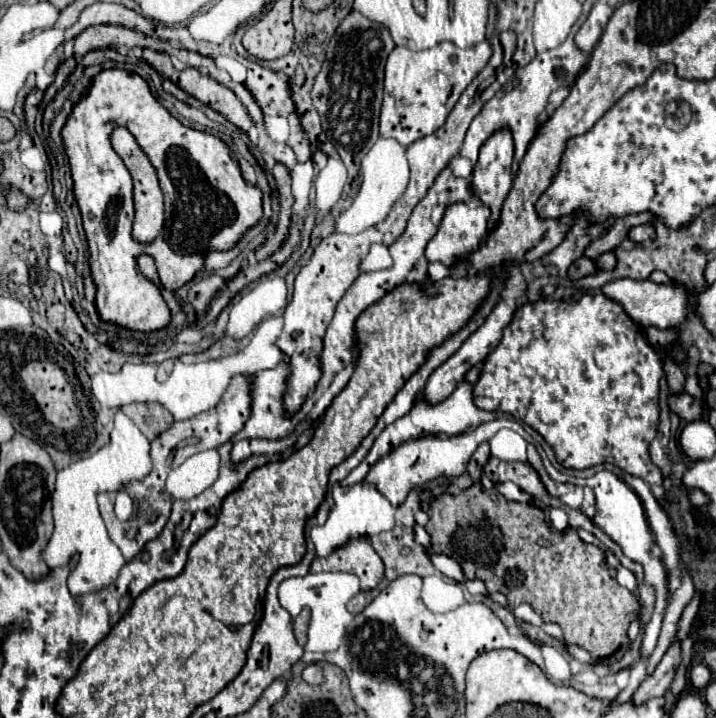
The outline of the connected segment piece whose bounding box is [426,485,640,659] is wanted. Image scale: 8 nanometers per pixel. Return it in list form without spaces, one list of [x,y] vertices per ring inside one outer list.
[[[472,485],[460,495],[442,493],[434,501],[430,501],[428,517],[430,521],[426,523],[426,531],[432,537],[434,553],[444,553],[454,559],[458,557],[458,561],[462,555],[464,561],[472,561],[494,571],[496,585],[508,597],[508,605],[514,607],[524,601],[530,603],[544,621],[558,623],[562,627],[566,645],[574,643],[586,649],[592,659],[604,659],[610,657],[616,649],[630,643],[628,627],[634,619],[638,619],[640,611],[636,595],[618,585],[616,569],[608,565],[606,555],[600,547],[584,543],[572,527],[564,531],[554,529],[548,513],[542,507],[534,503],[510,503],[494,489],[488,491],[482,485]]]

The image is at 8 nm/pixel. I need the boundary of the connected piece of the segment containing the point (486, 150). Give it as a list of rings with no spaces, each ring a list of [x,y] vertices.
[[[508,127],[494,131],[480,147],[478,163],[472,171],[472,185],[484,205],[490,207],[492,217],[488,229],[492,229],[500,217],[500,207],[512,187],[512,155],[514,141]]]

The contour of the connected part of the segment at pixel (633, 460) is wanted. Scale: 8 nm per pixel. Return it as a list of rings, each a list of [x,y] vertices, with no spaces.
[[[584,293],[580,301],[536,301],[536,303],[528,301],[514,313],[514,319],[510,321],[510,325],[506,325],[502,339],[498,343],[498,349],[494,349],[486,357],[480,379],[474,385],[474,401],[484,411],[504,411],[504,413],[514,415],[518,421],[530,425],[534,431],[538,431],[548,441],[548,445],[554,449],[556,459],[560,461],[562,467],[586,469],[586,467],[594,467],[600,463],[612,463],[612,465],[622,467],[630,475],[642,477],[650,485],[662,485],[662,471],[650,461],[650,455],[648,455],[648,445],[656,437],[658,413],[660,413],[656,399],[658,399],[658,381],[664,377],[662,355],[666,353],[652,349],[648,339],[642,333],[642,327],[636,325],[630,317],[628,317],[628,327],[626,327],[624,309],[616,305],[616,301],[612,301],[610,297],[604,297],[604,293],[596,293],[596,295]]]

